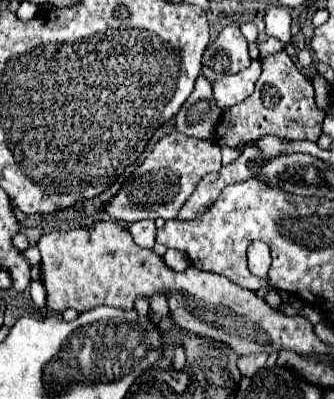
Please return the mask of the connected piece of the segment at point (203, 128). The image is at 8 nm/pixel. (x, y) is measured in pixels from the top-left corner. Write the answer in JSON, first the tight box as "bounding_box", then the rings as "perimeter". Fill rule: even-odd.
{"bounding_box":[177,75,223,139],"perimeter":[[[199,75],[193,93],[177,113],[177,129],[197,139],[213,139],[221,113],[223,111],[213,97],[211,83],[203,75]]]}

